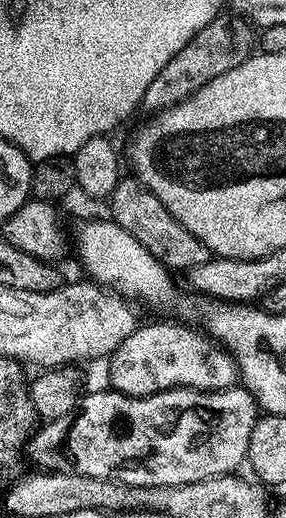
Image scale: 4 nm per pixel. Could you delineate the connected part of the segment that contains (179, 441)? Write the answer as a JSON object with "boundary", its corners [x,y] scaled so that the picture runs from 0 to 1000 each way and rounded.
{"boundary":[[[857,745],[759,753],[594,749],[528,764],[437,764],[430,757],[367,755],[304,755],[252,809],[227,803],[150,817],[108,840],[98,875],[108,892],[133,896],[119,900],[164,911],[255,905],[322,923],[409,927],[451,942],[612,942],[829,913],[864,886],[909,790],[895,766]]]}

